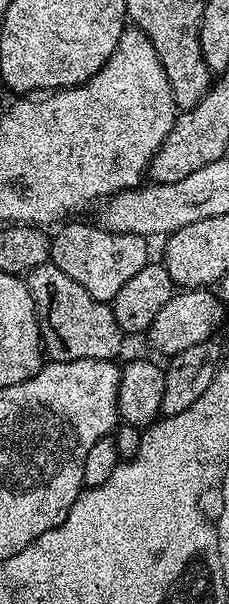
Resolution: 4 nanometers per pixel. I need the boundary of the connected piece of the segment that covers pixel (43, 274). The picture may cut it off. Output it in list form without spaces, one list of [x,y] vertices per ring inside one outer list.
[[[53,262],[36,266],[25,273],[24,279],[32,294],[34,313],[38,315],[38,332],[42,335],[42,346],[51,361],[114,360],[117,357],[117,352],[122,348],[124,333],[116,322],[113,307],[107,301],[92,298],[92,294],[88,294],[88,290],[80,286],[80,282],[72,282],[72,278],[68,278],[68,274],[64,274],[64,270],[60,270]]]

